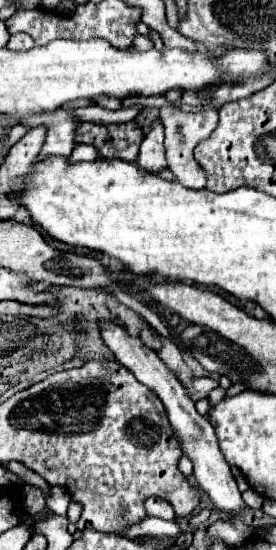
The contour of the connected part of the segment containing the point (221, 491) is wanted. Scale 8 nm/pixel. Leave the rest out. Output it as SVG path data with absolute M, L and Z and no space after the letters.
M100 321L100 331L102 331L104 343L112 349L118 363L122 363L126 369L130 369L134 373L134 377L140 383L144 383L148 389L152 389L164 403L174 437L180 441L182 453L186 457L190 457L190 461L194 463L194 477L198 481L198 487L210 497L214 509L228 517L244 513L244 509L248 509L248 505L244 503L242 493L238 491L238 485L230 471L230 465L222 459L222 453L218 451L218 439L214 435L214 427L210 425L210 421L206 417L202 417L194 409L194 401L188 397L184 385L176 379L176 375L162 363L162 359L152 349L146 349L138 337L128 335L128 331L124 327Z

